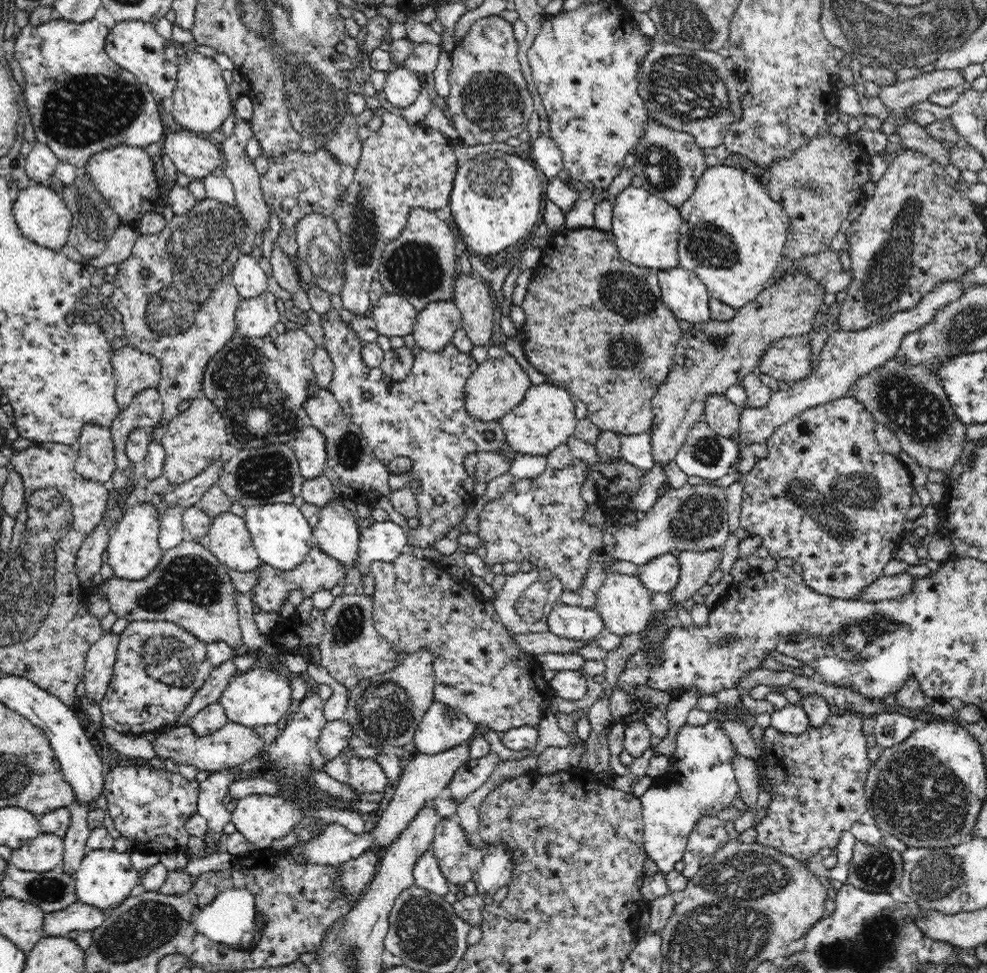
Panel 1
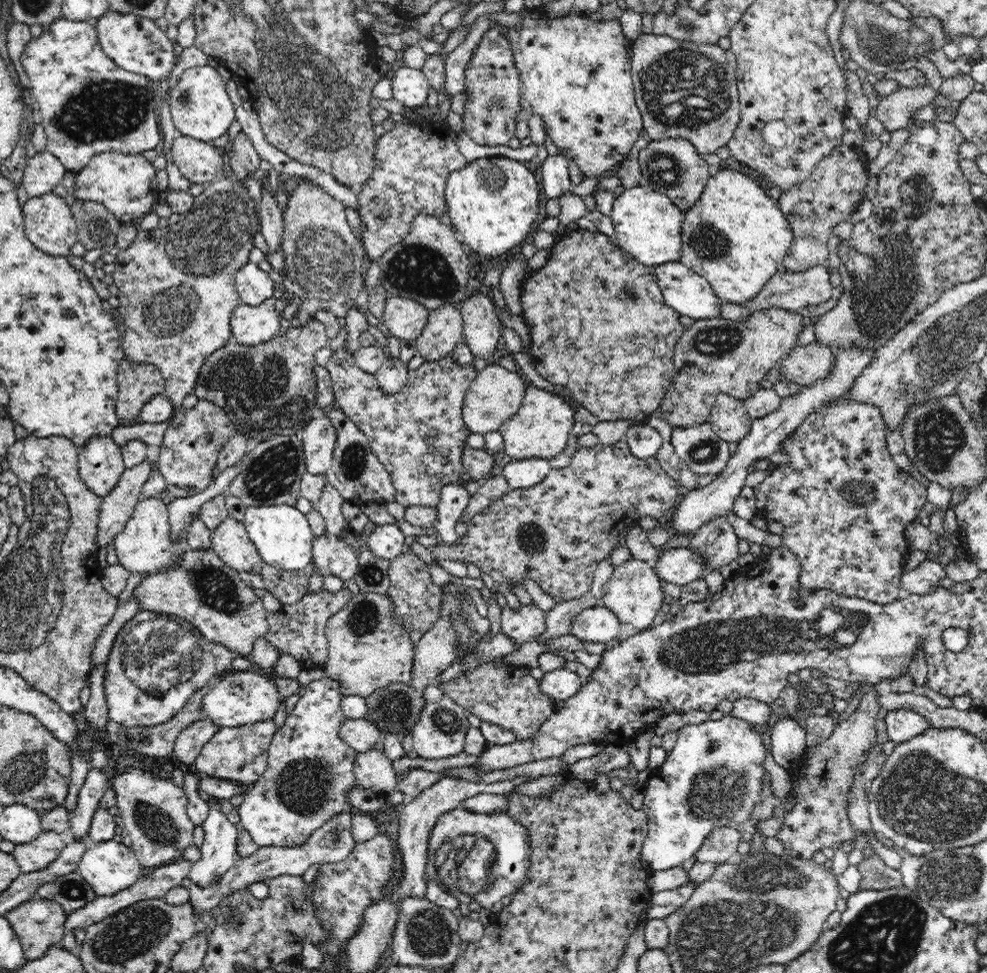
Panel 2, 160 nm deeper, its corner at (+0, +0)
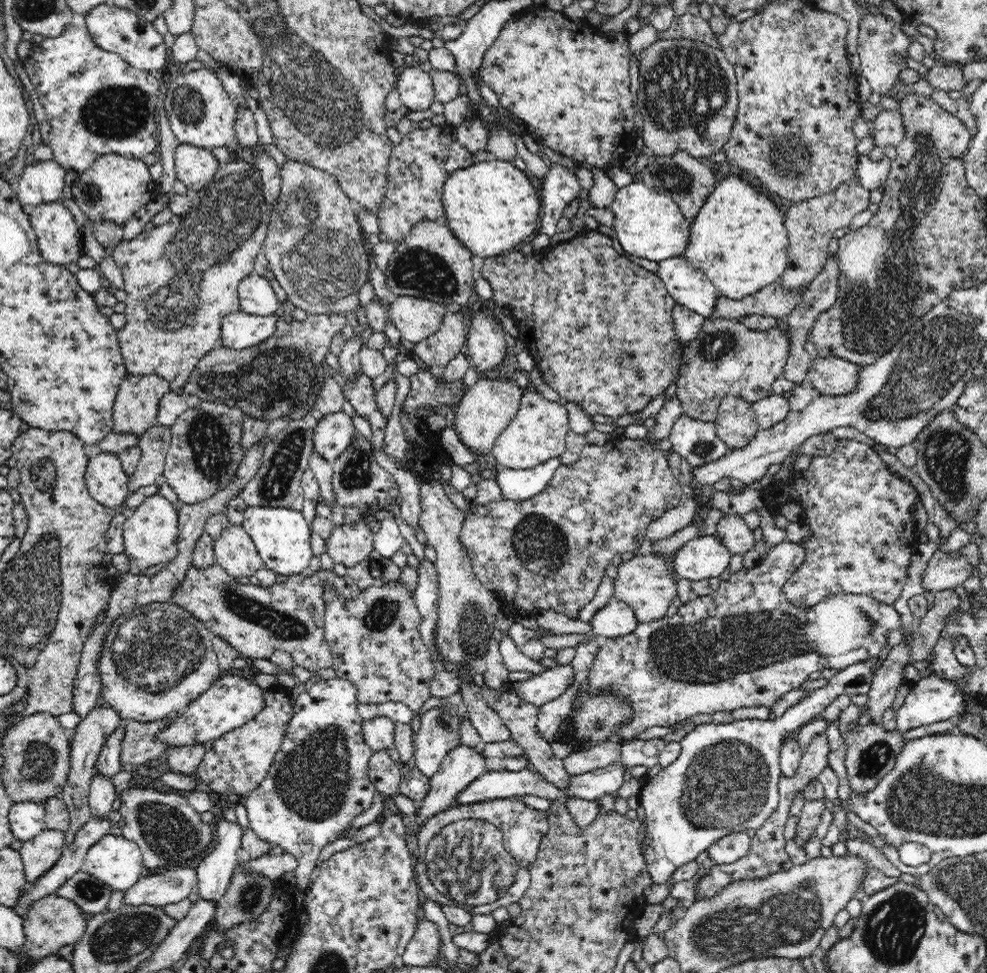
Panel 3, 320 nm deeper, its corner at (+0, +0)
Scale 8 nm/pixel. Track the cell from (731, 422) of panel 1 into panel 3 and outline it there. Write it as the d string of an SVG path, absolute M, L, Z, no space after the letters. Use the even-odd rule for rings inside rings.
M732 395L721 400L714 422L719 440L730 450L747 446L761 429L751 403Z

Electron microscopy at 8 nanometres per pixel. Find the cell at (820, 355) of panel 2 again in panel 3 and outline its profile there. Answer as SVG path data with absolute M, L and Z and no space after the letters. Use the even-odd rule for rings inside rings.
M818 357L809 366L806 382L822 395L847 395L857 389L862 369L862 365L838 357Z

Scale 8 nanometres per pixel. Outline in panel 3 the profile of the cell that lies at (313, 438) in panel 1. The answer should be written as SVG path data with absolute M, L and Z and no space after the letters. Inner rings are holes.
M340 411L314 423L314 449L328 461L336 461L358 438L358 419Z

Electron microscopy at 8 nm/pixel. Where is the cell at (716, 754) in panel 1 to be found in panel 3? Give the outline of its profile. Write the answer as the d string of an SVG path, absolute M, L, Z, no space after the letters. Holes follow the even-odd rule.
M879 656L852 664L829 680L824 688L814 689L795 706L791 706L780 718L772 720L746 719L737 720L728 724L701 724L696 725L692 732L686 734L681 741L681 753L678 758L663 768L652 779L646 779L645 785L639 794L639 806L646 813L645 829L648 847L644 855L647 869L652 882L666 884L673 878L673 874L687 862L695 860L696 856L708 850L712 844L723 836L758 830L776 810L779 803L778 781L781 779L779 756L781 746L795 728L803 727L820 713L827 710L831 702L840 694L866 694L871 689Z

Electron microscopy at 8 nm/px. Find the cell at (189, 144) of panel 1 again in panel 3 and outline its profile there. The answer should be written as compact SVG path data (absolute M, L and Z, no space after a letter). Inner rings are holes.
M179 144L175 148L175 173L193 195L214 180L219 163L208 149Z

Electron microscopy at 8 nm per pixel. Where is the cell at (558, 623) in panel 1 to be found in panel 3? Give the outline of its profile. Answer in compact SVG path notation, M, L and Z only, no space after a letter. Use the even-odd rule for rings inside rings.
M613 597L609 603L598 610L591 620L593 634L603 634L608 638L626 636L640 624L634 609L625 602Z

